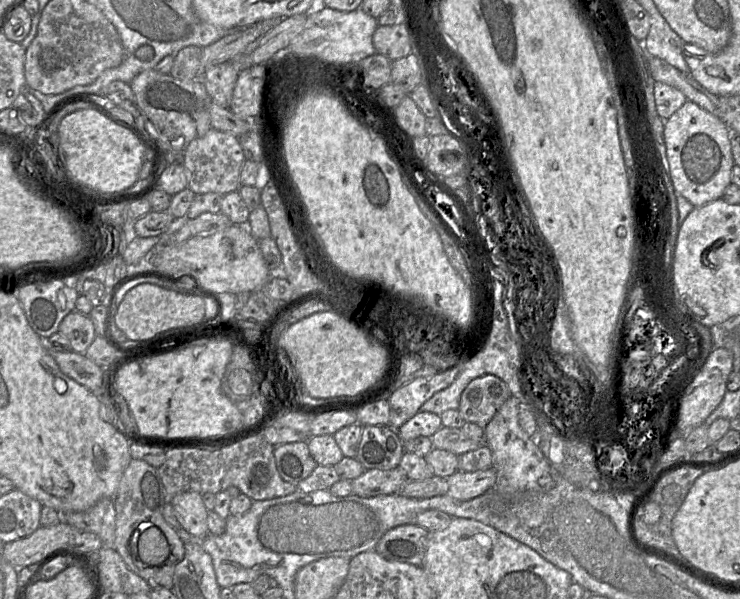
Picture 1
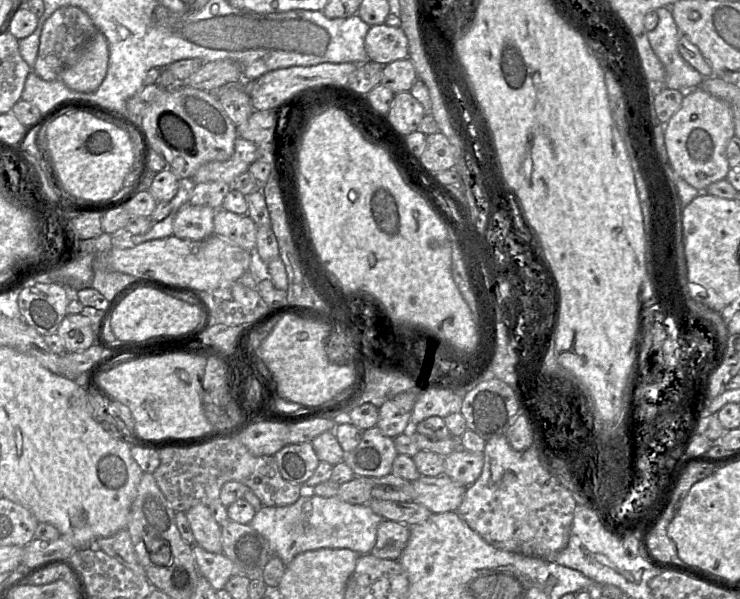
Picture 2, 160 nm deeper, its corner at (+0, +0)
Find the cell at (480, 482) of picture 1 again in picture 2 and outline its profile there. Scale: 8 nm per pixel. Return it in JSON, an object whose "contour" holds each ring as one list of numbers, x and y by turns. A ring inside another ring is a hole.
{"contour":[[445,474,436,477,421,476,412,483,414,502,425,506,432,514,456,512,467,488]]}

